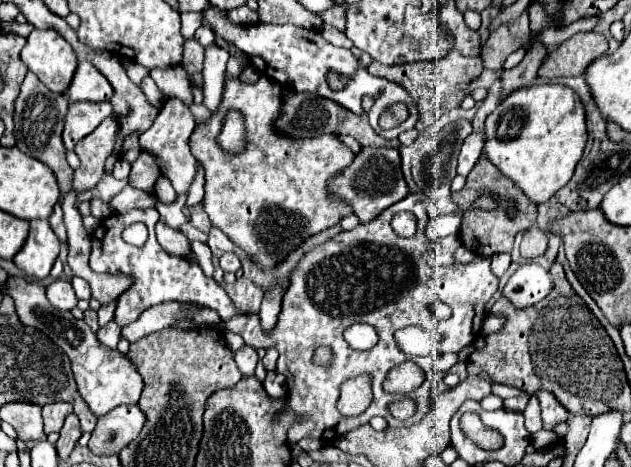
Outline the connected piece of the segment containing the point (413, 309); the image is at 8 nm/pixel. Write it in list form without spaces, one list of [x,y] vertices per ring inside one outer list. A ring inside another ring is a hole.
[[[410,193],[406,195],[402,201],[390,205],[384,213],[380,213],[374,221],[370,223],[360,223],[358,227],[354,227],[352,231],[344,231],[340,235],[336,235],[332,241],[314,247],[310,253],[306,253],[300,261],[300,265],[296,267],[296,271],[292,273],[292,281],[290,287],[284,295],[282,301],[282,311],[278,315],[278,323],[276,329],[270,335],[264,335],[260,331],[260,319],[258,313],[250,313],[250,317],[238,317],[238,321],[230,321],[230,329],[238,333],[246,345],[260,349],[260,347],[276,347],[280,357],[278,357],[278,373],[288,377],[288,399],[286,399],[286,409],[304,415],[302,423],[296,423],[288,429],[288,443],[296,445],[302,437],[316,437],[316,439],[326,439],[326,437],[340,437],[346,431],[350,431],[352,427],[358,427],[362,423],[368,423],[374,415],[380,415],[388,421],[390,427],[406,427],[406,425],[414,425],[418,421],[422,421],[422,417],[428,413],[430,405],[428,405],[428,397],[430,397],[430,381],[424,381],[412,395],[404,395],[404,397],[412,397],[412,401],[418,403],[418,411],[406,419],[406,421],[396,421],[390,415],[390,405],[396,401],[396,397],[386,395],[382,391],[382,381],[388,373],[388,369],[392,369],[394,365],[410,359],[404,351],[398,349],[394,333],[398,329],[410,327],[410,325],[418,325],[424,331],[436,333],[440,335],[440,341],[446,339],[448,343],[448,351],[460,351],[462,347],[474,343],[474,339],[480,335],[480,327],[484,321],[484,313],[486,313],[486,303],[490,301],[490,297],[496,293],[498,289],[498,277],[490,271],[490,257],[476,257],[472,263],[468,265],[460,265],[454,261],[454,249],[458,247],[458,235],[454,237],[446,237],[446,239],[438,239],[438,241],[430,241],[426,237],[426,223],[428,223],[428,213],[426,213],[428,201],[424,193]],[[398,211],[412,211],[418,217],[418,231],[414,237],[410,239],[402,239],[398,237],[392,227],[390,221]],[[442,301],[446,305],[452,307],[452,317],[448,321],[436,321],[434,315],[428,311],[430,303]],[[354,323],[372,323],[378,331],[378,343],[370,349],[370,351],[356,351],[350,349],[348,343],[344,341],[342,333],[346,327],[354,325]],[[320,345],[328,345],[334,351],[334,363],[330,367],[314,367],[312,365],[312,353],[316,347]],[[358,375],[370,375],[370,383],[372,383],[372,403],[370,407],[358,415],[358,417],[344,417],[342,413],[336,409],[336,401],[338,401],[338,387],[340,383],[344,383],[350,377],[358,377]]]

